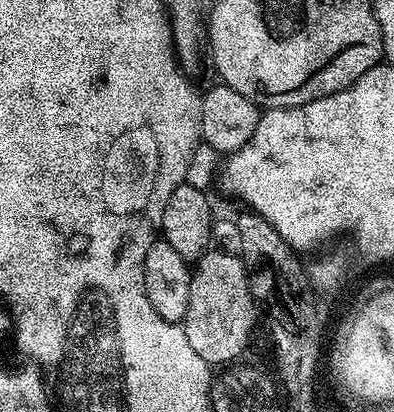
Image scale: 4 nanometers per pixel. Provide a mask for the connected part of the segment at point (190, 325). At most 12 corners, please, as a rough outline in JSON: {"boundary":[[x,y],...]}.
{"boundary":[[241,256],[193,266],[189,345],[211,367],[238,361],[248,308]]}

